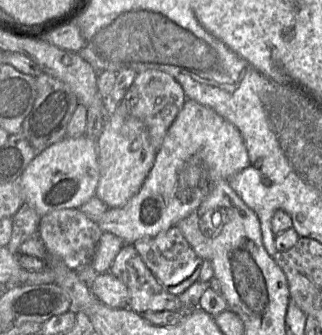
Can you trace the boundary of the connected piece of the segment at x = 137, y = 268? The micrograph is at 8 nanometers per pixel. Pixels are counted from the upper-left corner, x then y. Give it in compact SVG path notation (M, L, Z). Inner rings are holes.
M124 244L109 272L120 279L128 289L128 308L143 314L146 311L183 311L179 296L168 292L148 269L133 244Z

